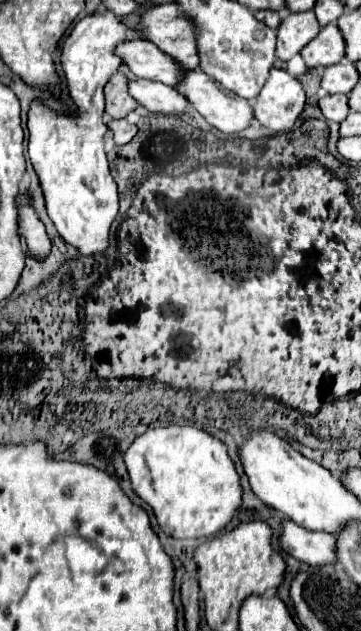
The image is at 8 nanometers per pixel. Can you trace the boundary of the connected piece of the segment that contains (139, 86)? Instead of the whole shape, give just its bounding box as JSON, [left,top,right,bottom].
[128,80,188,116]

